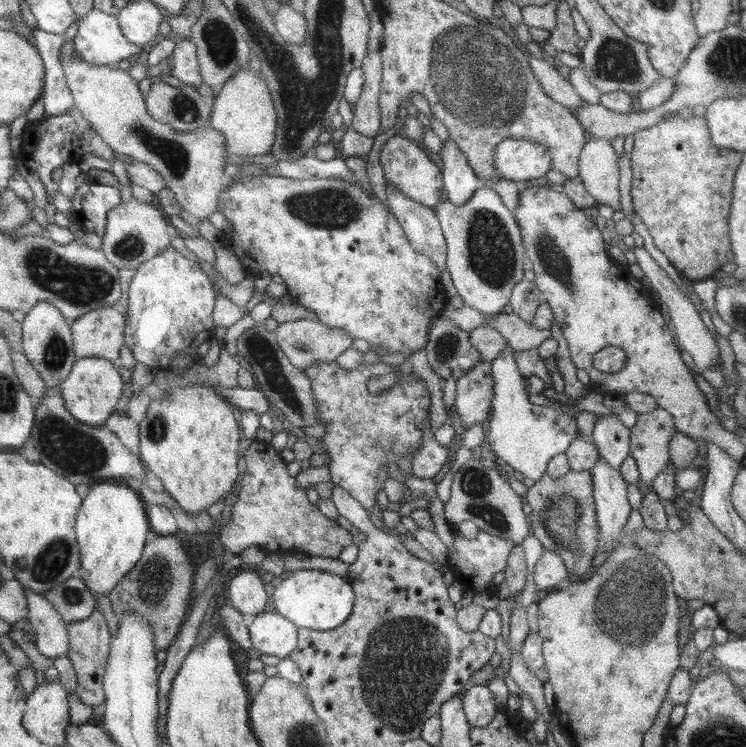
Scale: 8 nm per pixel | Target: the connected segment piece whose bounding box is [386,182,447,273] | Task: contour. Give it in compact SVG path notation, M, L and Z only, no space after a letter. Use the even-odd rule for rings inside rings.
M391 182L386 183L386 196L393 215L410 241L412 248L432 259L441 271L447 268L447 244L437 214L407 196Z

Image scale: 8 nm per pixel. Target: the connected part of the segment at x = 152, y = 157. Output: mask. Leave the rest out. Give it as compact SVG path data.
M73 32L67 35L61 48L61 63L66 84L81 115L114 152L148 164L162 175L167 188L174 192L181 208L191 214L193 222L209 219L219 207L219 194L230 184L224 173L229 154L224 135L210 125L180 132L154 120L148 114L138 81L128 71L118 69L117 65L91 65L75 50Z

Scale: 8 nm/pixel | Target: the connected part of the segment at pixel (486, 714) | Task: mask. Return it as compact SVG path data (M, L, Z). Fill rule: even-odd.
M475 685L468 689L463 697L463 711L472 728L488 726L496 714L494 695L484 685Z

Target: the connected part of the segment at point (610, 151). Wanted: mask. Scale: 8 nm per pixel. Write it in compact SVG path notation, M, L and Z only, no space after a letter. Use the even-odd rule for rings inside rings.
M591 138L583 146L579 156L579 179L585 189L601 204L612 206L614 210L620 207L620 193L618 190L619 165L618 155L611 145L611 141Z

